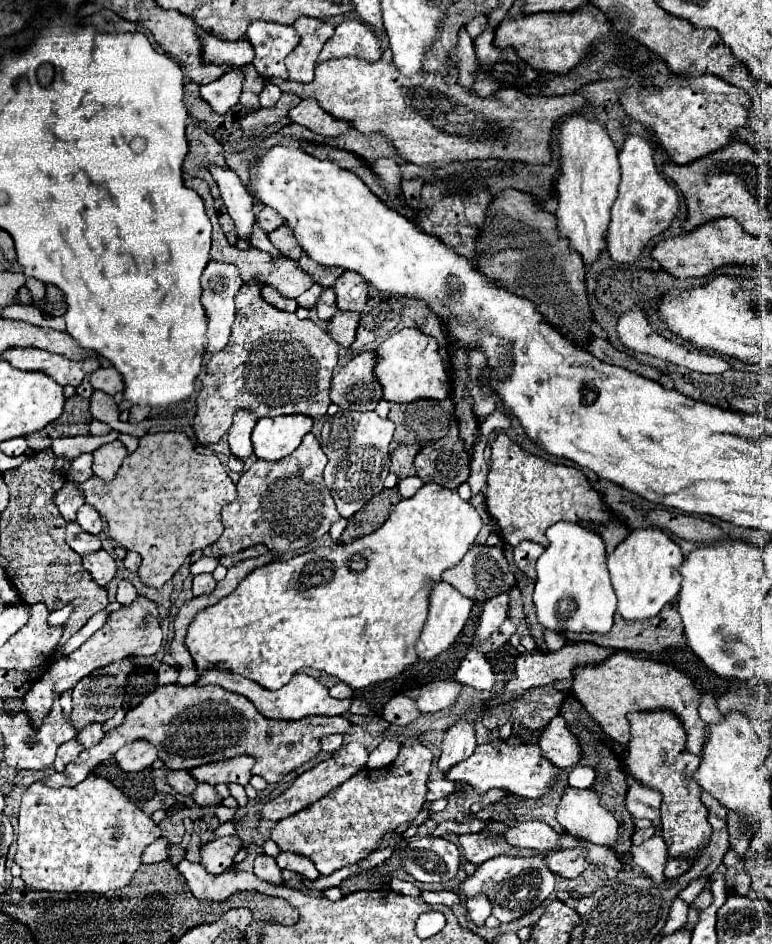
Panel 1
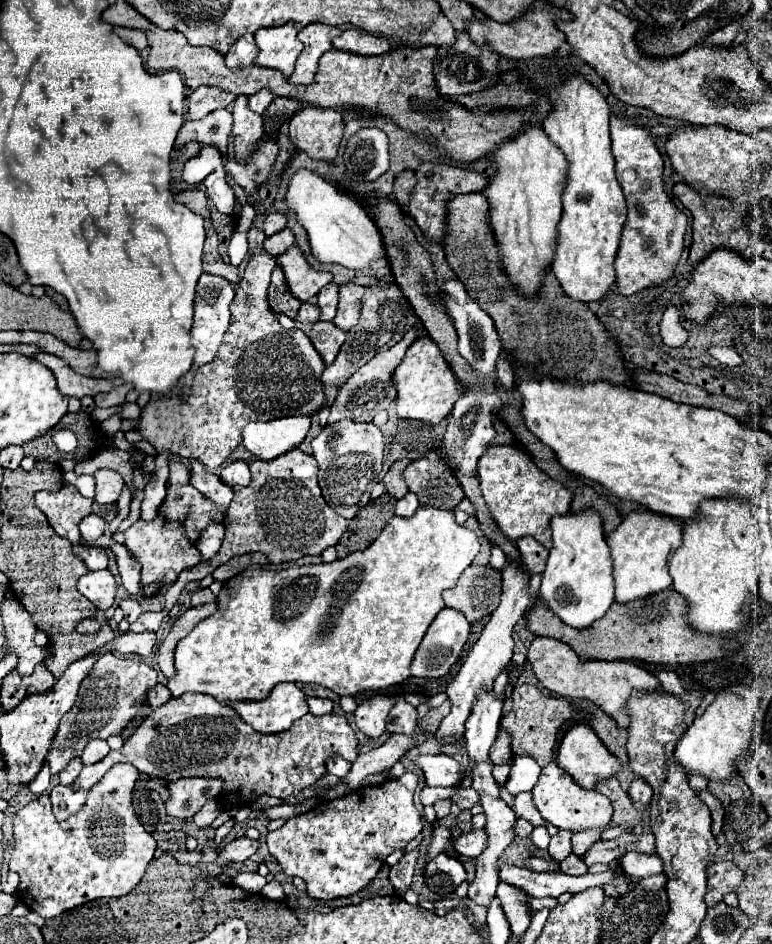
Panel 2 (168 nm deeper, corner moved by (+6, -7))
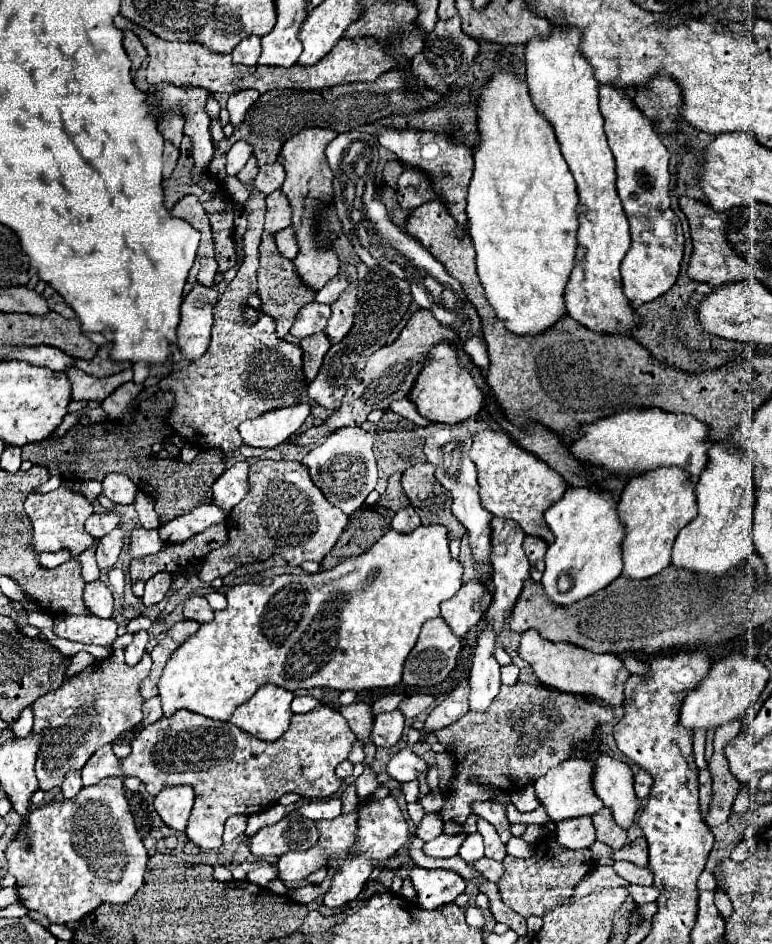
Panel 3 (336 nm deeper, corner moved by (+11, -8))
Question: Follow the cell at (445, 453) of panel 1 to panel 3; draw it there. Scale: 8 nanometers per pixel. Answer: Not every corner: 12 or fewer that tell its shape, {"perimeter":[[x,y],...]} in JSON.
{"perimeter":[[432,463],[402,473],[402,487],[422,523],[440,523],[450,539],[464,527]]}

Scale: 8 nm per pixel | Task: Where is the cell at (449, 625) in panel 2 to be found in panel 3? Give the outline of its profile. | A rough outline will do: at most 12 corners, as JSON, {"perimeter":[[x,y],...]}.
{"perimeter":[[442,617],[426,621],[406,659],[402,681],[444,681],[460,637]]}

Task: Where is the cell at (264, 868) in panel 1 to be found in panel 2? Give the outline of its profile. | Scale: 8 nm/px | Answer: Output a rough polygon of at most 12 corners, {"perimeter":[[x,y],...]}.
{"perimeter":[[241,872],[235,876],[239,888],[261,892],[267,880],[259,872]]}

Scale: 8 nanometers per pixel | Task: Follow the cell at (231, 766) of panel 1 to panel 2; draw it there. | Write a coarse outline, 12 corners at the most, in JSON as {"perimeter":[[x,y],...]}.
{"perimeter":[[181,778],[171,784],[167,814],[195,816],[223,782]]}

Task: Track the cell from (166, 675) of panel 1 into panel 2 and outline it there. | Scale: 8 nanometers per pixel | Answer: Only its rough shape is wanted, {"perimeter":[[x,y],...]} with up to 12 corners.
{"perimeter":[[157,684],[149,690],[151,708],[159,708],[167,702],[167,686]]}

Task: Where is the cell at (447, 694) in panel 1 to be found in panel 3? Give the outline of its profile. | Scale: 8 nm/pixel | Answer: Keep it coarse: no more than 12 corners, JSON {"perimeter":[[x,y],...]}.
{"perimeter":[[400,709],[376,715],[370,737],[392,747],[402,737]]}

